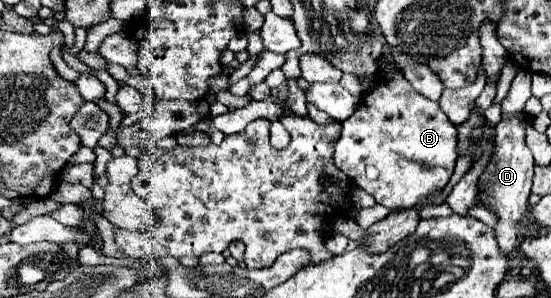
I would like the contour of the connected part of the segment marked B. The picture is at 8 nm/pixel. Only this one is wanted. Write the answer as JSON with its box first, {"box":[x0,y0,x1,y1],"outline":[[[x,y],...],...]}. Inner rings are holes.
{"box":[334,58,456,210],"outline":[[[380,58],[378,62],[378,82],[368,90],[360,102],[360,108],[342,122],[344,132],[342,138],[336,142],[334,150],[334,166],[342,170],[358,188],[366,190],[374,200],[390,210],[398,208],[412,208],[432,196],[438,190],[444,190],[444,186],[450,182],[450,176],[454,172],[456,164],[456,126],[448,120],[448,116],[440,110],[438,102],[430,102],[428,98],[422,98],[406,78],[396,72],[384,72],[382,64],[386,60]],[[372,168],[378,172],[376,178],[372,178]]]}

